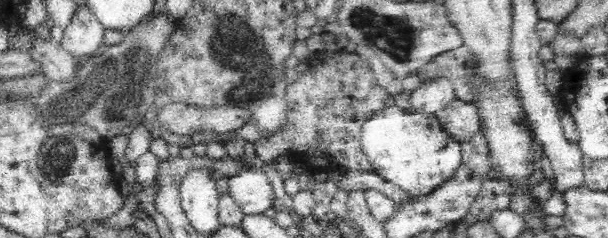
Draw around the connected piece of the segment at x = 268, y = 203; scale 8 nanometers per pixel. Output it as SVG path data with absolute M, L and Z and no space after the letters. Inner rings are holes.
M242 168L240 173L237 173L228 178L228 193L234 200L235 204L242 210L244 215L258 216L266 210L273 207L275 202L274 191L272 191L272 183L261 168Z

